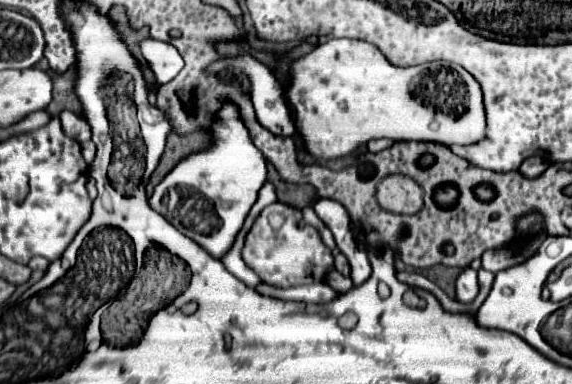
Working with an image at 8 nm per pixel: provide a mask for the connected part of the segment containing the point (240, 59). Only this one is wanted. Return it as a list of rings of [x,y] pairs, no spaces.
[[[242,54],[242,56],[235,56],[226,59],[219,60],[214,64],[211,64],[207,70],[208,72],[216,73],[220,72],[226,66],[234,66],[242,70],[245,74],[248,74],[250,82],[252,82],[252,104],[256,108],[256,116],[258,116],[258,122],[268,128],[270,132],[276,132],[278,136],[292,136],[296,132],[296,126],[294,126],[294,118],[292,118],[292,110],[288,106],[288,98],[280,86],[280,82],[274,78],[274,74],[264,66],[260,64],[256,58],[252,58],[250,54]]]

